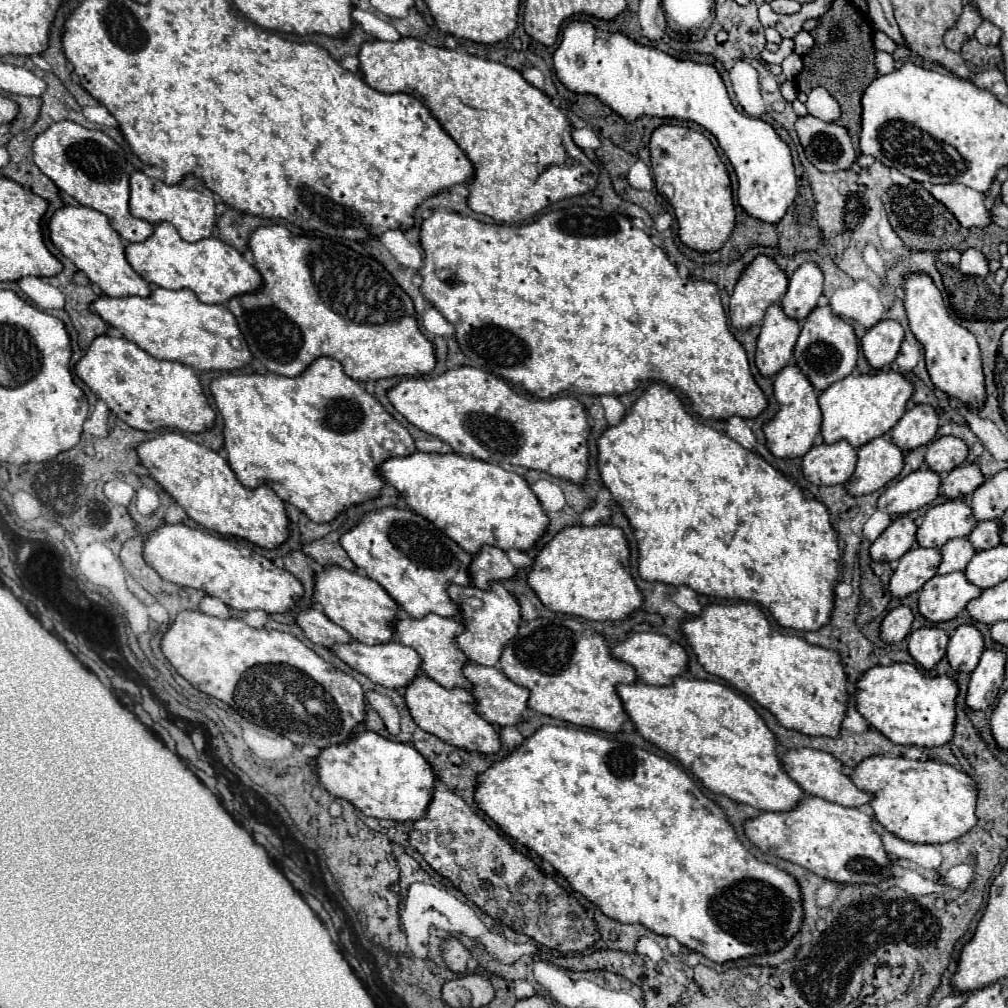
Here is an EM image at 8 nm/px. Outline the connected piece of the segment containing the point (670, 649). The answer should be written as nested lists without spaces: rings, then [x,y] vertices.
[[[637,633],[637,635],[625,639],[623,643],[619,643],[615,649],[611,649],[611,653],[617,659],[633,665],[639,679],[649,685],[667,687],[673,683],[675,677],[681,677],[683,673],[689,671],[689,655],[687,655],[685,647],[679,645],[677,641],[669,639],[667,635],[659,635],[659,633]]]

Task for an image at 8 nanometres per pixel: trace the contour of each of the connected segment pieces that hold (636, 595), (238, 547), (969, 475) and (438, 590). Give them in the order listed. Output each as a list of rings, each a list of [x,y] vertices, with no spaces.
[[[577,525],[557,533],[535,559],[529,571],[529,585],[533,587],[533,591],[547,609],[583,617],[589,621],[623,621],[643,605],[643,593],[637,589],[629,569],[627,537],[615,525],[595,525],[595,527]]]
[[[167,523],[153,531],[145,541],[143,555],[165,581],[205,591],[239,611],[261,609],[269,615],[287,613],[297,607],[303,597],[301,581],[295,581],[291,573],[277,567],[267,557],[251,551],[237,539],[213,535],[189,525]]]
[[[963,463],[955,467],[947,477],[943,477],[943,493],[949,499],[965,499],[969,497],[979,485],[983,485],[985,475],[973,463]]]
[[[387,507],[369,513],[341,537],[341,545],[351,561],[377,581],[409,617],[419,619],[429,613],[459,617],[459,609],[455,609],[447,589],[451,583],[471,587],[471,577],[467,577],[471,555],[415,511]]]

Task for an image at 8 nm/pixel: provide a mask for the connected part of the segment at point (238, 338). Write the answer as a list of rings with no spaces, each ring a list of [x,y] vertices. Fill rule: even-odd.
[[[159,287],[147,299],[99,297],[91,303],[91,309],[155,359],[179,361],[197,371],[235,371],[253,361],[231,311],[225,305],[201,303],[189,289],[169,291]]]

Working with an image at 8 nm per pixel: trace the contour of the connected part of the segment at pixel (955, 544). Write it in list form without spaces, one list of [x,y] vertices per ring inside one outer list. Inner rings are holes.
[[[967,537],[951,539],[951,541],[947,541],[941,547],[943,561],[941,561],[941,565],[939,565],[937,571],[941,575],[953,573],[953,571],[963,571],[975,553],[977,553],[977,549],[971,545],[971,541]]]

